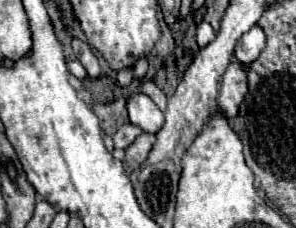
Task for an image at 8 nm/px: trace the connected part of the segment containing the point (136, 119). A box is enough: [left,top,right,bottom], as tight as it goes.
[128,92,164,132]

